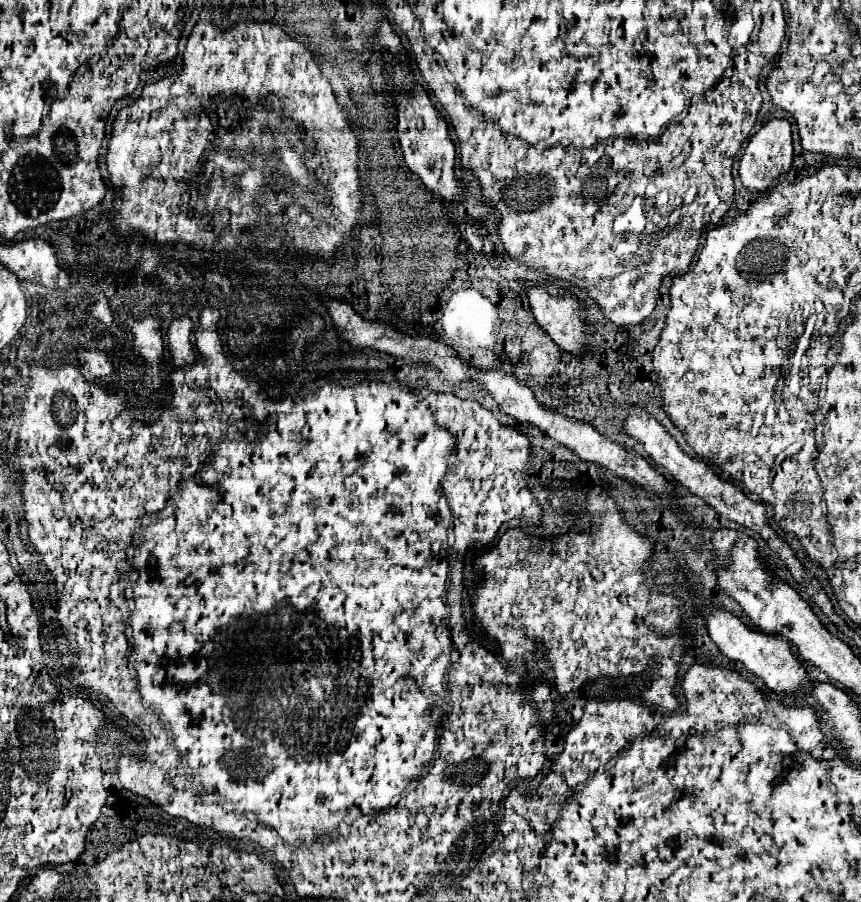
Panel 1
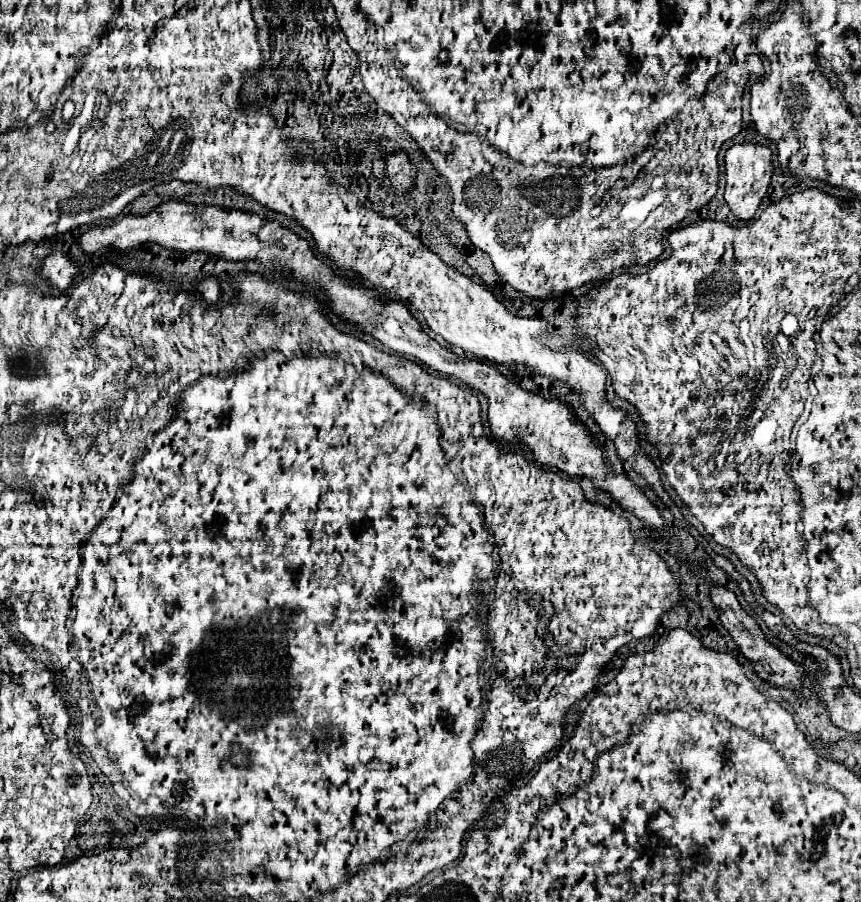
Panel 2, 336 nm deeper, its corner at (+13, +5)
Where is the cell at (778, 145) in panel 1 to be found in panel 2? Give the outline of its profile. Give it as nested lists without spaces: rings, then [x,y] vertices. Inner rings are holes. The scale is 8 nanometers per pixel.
[[[737,143],[733,147],[727,149],[725,153],[725,201],[731,207],[731,213],[737,219],[751,219],[755,215],[755,211],[761,205],[761,199],[767,193],[771,175],[773,175],[773,153],[767,145],[759,145],[759,143]]]

